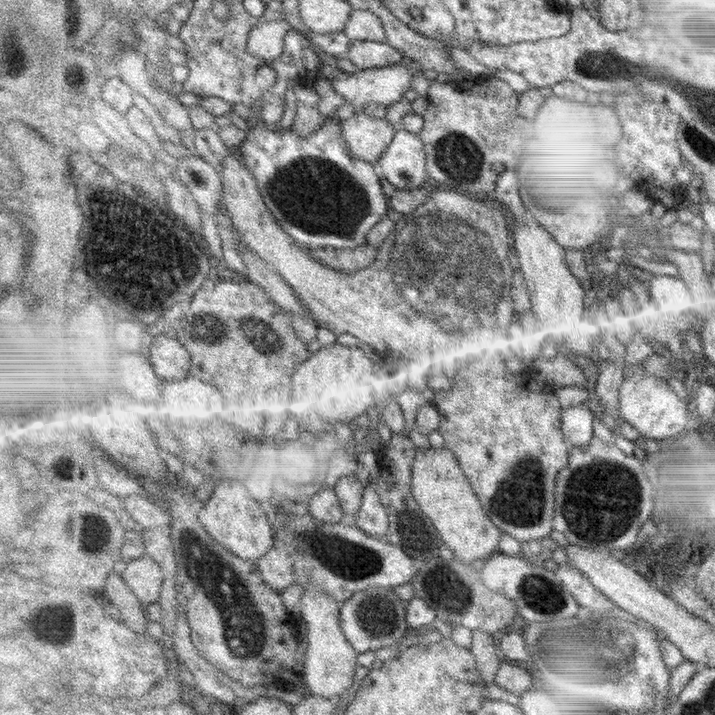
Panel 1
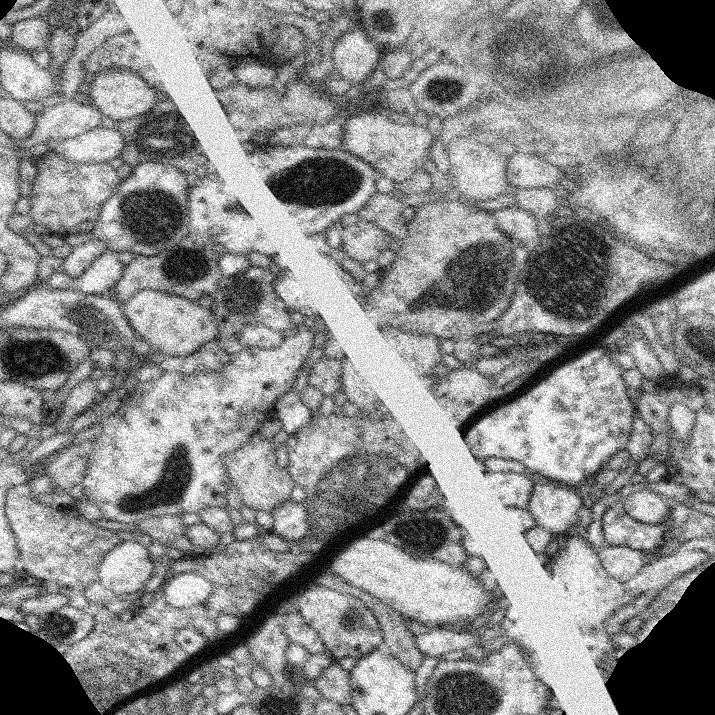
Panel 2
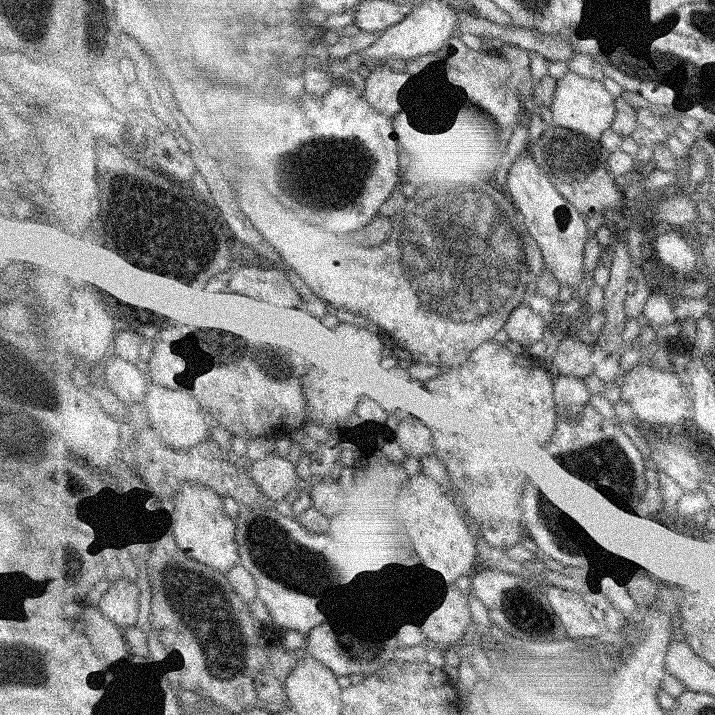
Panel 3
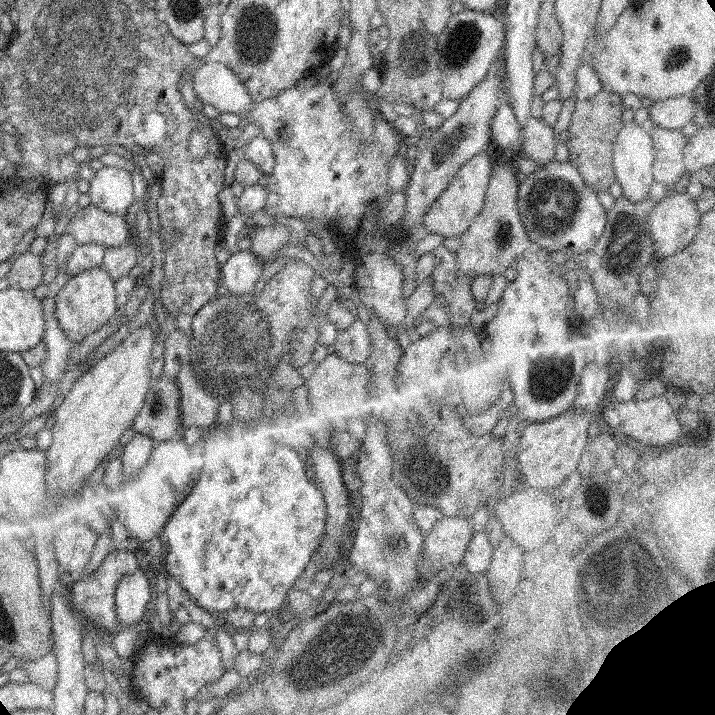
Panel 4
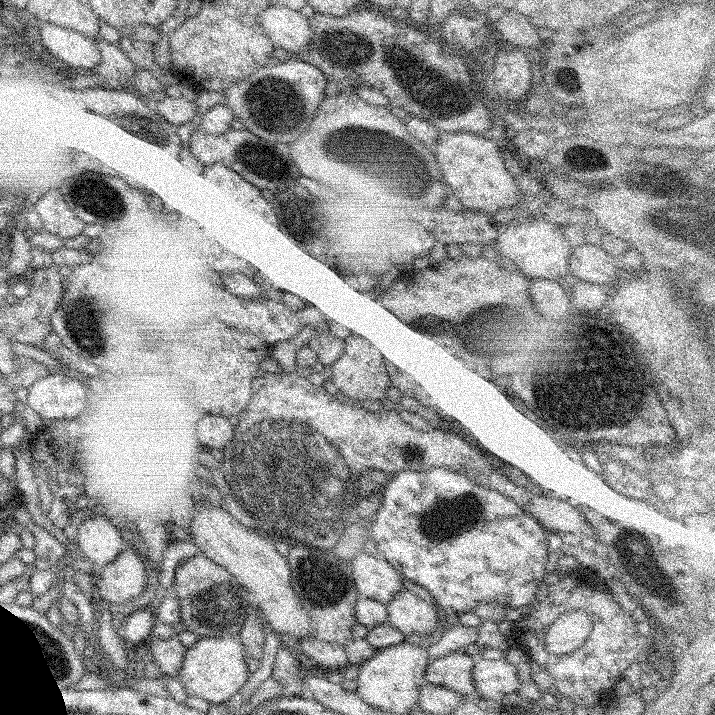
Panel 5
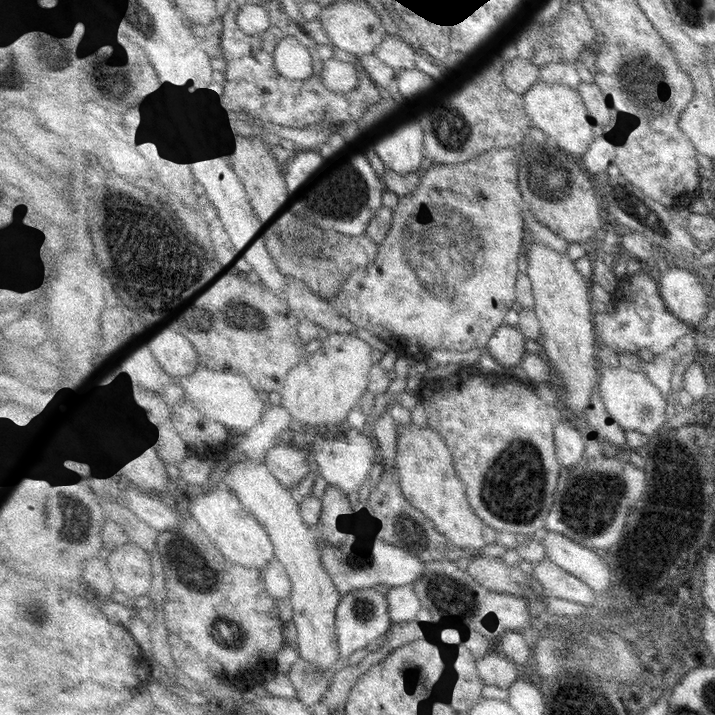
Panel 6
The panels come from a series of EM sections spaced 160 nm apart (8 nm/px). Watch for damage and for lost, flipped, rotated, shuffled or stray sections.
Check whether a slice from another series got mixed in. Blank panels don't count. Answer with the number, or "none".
none

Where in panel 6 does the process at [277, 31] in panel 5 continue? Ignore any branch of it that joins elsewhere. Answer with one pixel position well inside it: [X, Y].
[315, 600]

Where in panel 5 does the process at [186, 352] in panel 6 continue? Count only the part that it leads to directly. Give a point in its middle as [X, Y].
[550, 302]

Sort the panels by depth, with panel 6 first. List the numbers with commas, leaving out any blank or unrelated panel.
6, 1, 3, 5, 2, 4

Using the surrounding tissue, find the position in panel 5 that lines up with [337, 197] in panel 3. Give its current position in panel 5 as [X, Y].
[416, 505]

